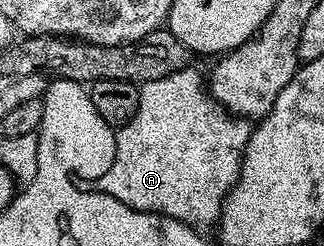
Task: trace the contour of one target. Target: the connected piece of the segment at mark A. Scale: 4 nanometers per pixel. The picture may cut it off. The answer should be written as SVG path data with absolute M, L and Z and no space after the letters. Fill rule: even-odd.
M188 66L177 70L173 74L169 74L165 78L157 78L153 82L142 85L139 88L139 105L137 106L137 114L134 120L130 120L128 124L122 125L115 134L115 157L110 166L102 169L103 176L97 184L98 191L109 194L113 198L117 198L121 202L125 202L125 206L129 206L133 210L141 210L142 212L156 212L162 216L168 216L174 220L180 220L183 224L187 224L190 228L196 230L207 230L207 228L218 221L221 210L223 209L223 200L231 193L232 186L237 182L239 177L239 167L243 165L243 152L247 148L247 143L253 131L253 124L250 119L240 118L231 115L230 112L219 107L214 100L211 99L208 89L205 87L205 80L199 77L199 72L194 66Z

